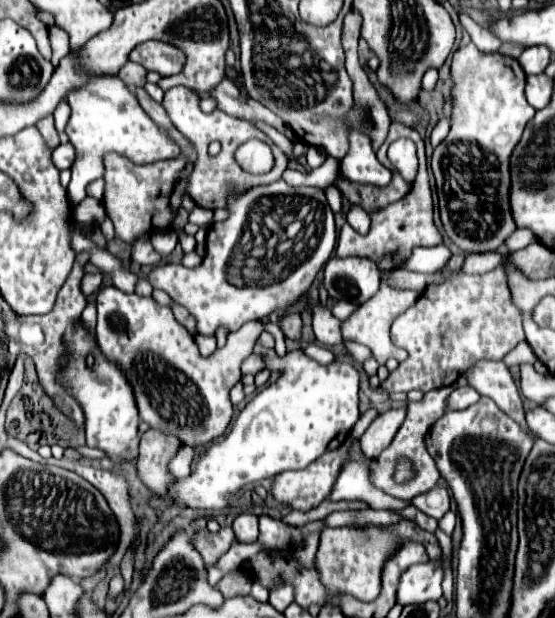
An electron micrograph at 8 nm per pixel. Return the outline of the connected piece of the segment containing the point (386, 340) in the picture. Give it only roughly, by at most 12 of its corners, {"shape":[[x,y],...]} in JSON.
{"shape":[[386,284],[342,324],[344,340],[370,348],[378,364],[408,354],[390,342],[390,326],[416,300]]}

